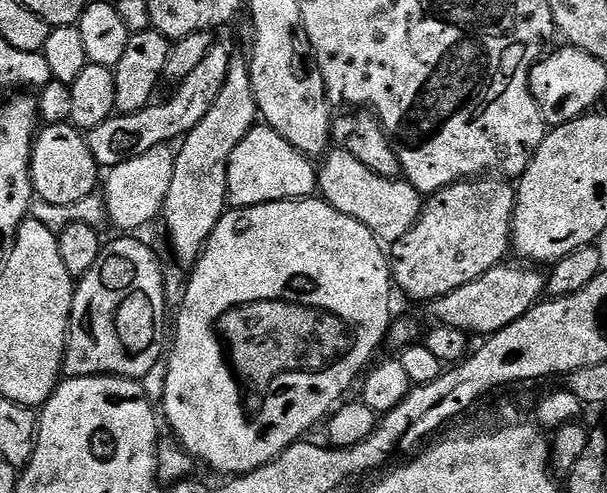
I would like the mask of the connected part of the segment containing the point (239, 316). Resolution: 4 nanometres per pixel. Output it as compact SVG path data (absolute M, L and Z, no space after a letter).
M316 196L294 202L271 202L225 209L214 232L208 237L204 253L200 255L195 266L191 267L189 274L192 275L187 275L184 297L178 303L180 315L176 318L176 339L173 342L171 339L170 349L166 354L168 371L162 414L163 417L164 414L168 417L168 426L176 433L175 441L183 446L197 463L205 462L214 473L224 474L223 476L245 474L254 472L254 468L262 468L262 464L274 460L282 452L286 452L286 448L301 441L307 435L304 434L307 430L314 429L320 421L321 425L332 411L341 405L345 397L343 394L352 385L357 385L366 367L377 357L376 349L386 342L392 329L394 283L390 258L385 247L380 239L370 232L370 228L358 224L358 220L338 212L331 204Z

